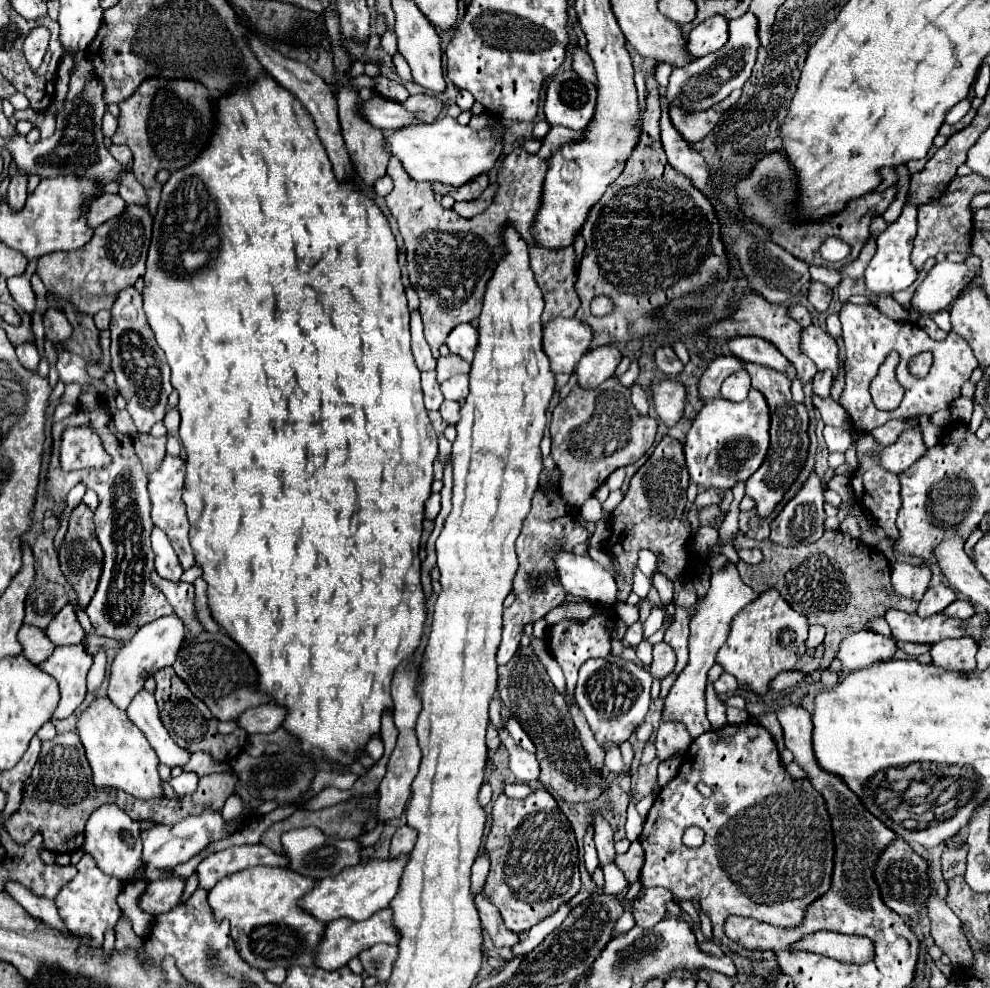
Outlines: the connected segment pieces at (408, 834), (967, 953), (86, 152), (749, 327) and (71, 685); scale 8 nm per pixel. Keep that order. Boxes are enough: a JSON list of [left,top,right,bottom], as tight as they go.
[[390,825,416,859],[924,893,972,967],[6,77,148,205],[708,293,818,385],[40,645,92,719]]

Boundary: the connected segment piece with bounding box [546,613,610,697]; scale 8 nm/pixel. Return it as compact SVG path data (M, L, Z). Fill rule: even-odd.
M594 615L590 617L586 623L578 623L578 621L560 621L556 623L550 631L548 631L548 645L550 645L550 655L558 661L558 665L562 667L564 675L566 675L566 685L568 685L568 695L574 697L574 687L576 687L576 679L578 679L578 669L582 667L584 661L592 659L592 657L606 657L610 655L610 635L604 631L604 623L608 621L608 615Z

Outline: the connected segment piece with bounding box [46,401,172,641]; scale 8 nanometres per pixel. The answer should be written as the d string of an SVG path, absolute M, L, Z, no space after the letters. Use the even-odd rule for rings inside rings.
M96 403L96 409L88 415L78 407L70 417L64 421L54 423L52 427L54 435L54 451L48 471L48 491L52 501L62 503L66 493L78 483L84 481L88 489L94 489L98 493L98 509L96 509L96 533L98 541L104 549L104 571L100 577L100 585L96 589L96 595L92 597L90 605L86 607L86 613L92 621L92 627L98 635L110 637L116 641L128 641L140 629L140 625L146 625L158 617L170 615L172 607L166 601L164 593L160 593L150 583L150 571L154 569L154 553L150 547L150 531L154 527L150 519L150 501L148 501L148 477L140 465L140 459L136 457L136 451L132 449L132 439L128 435L122 435L116 431L112 417L104 411L102 403ZM84 425L90 427L94 433L98 433L106 453L112 457L112 461L104 467L90 467L90 469L78 469L78 471L64 471L60 467L60 441L62 433L68 427Z

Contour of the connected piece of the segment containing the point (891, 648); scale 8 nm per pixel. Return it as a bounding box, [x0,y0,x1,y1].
[836,631,896,673]

